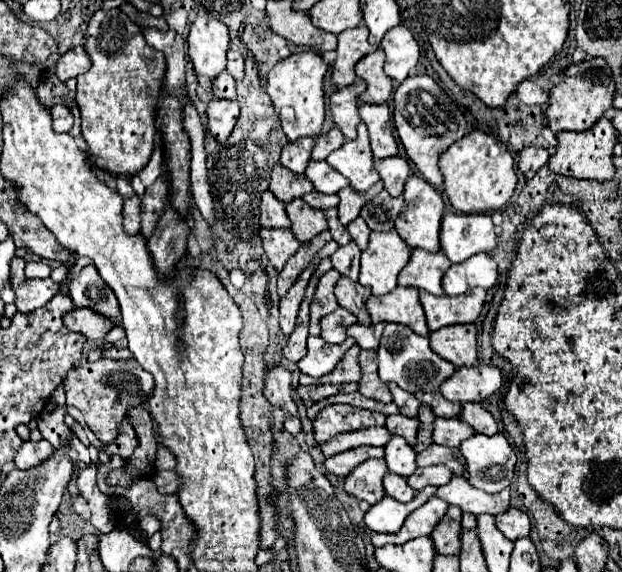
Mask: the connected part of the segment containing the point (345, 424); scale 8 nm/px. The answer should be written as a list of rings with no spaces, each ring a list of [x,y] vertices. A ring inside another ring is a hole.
[[[329,405],[325,407],[319,417],[313,421],[315,427],[315,441],[325,443],[341,433],[351,433],[375,425],[385,425],[383,413],[373,413],[353,405]]]

